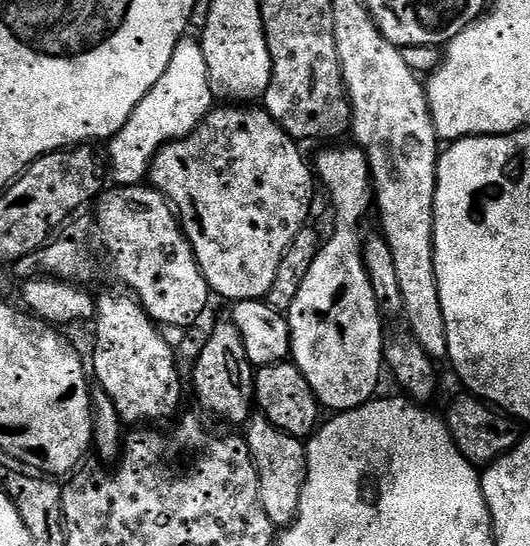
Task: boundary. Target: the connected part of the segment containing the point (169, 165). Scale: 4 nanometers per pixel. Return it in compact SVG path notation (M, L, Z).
M215 106L190 134L171 144L166 144L153 158L149 173L150 187L157 189L166 200L171 201L171 207L175 209L179 222L183 226L183 232L197 258L197 266L216 297L224 296L225 299L231 300L230 302L238 302L240 300L262 300L269 294L269 286L273 286L273 278L277 278L277 266L281 266L281 258L285 258L285 250L289 250L293 238L297 238L299 231L308 223L307 215L311 212L311 199L315 196L315 184L317 188L317 177L312 165L303 157L303 152L299 148L302 147L262 107Z

